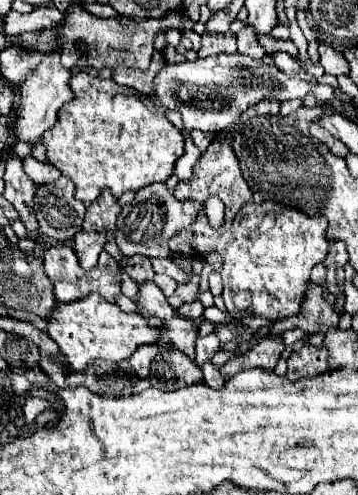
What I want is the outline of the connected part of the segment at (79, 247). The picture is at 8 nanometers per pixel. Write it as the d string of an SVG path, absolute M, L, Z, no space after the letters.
M77 232L75 234L75 252L79 256L79 264L85 270L91 270L97 264L99 252L105 248L107 232Z

